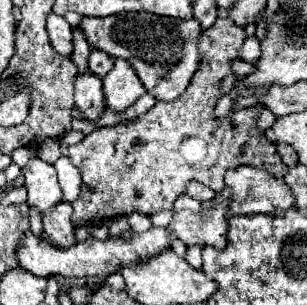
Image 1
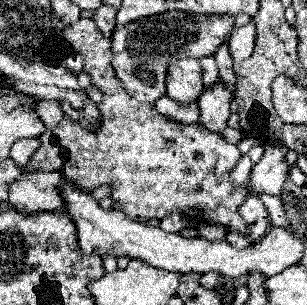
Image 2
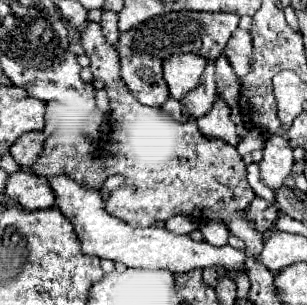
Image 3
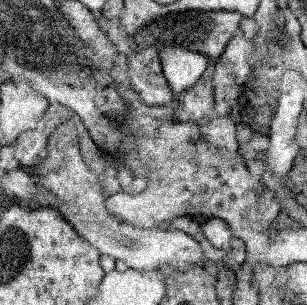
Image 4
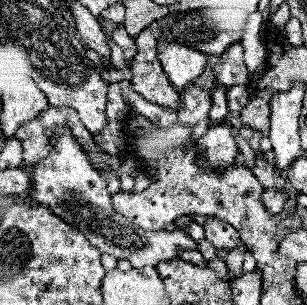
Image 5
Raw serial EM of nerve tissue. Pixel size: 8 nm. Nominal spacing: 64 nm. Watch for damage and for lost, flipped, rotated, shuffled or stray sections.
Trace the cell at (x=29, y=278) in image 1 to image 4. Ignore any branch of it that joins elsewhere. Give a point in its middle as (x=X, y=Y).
(x=306, y=289)

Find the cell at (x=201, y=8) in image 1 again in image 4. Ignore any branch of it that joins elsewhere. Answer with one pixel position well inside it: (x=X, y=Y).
(x=119, y=40)

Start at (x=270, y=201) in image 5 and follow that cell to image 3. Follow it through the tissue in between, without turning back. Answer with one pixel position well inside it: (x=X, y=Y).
(x=263, y=215)

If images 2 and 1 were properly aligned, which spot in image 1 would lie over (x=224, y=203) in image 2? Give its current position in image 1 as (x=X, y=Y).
(x=82, y=203)

